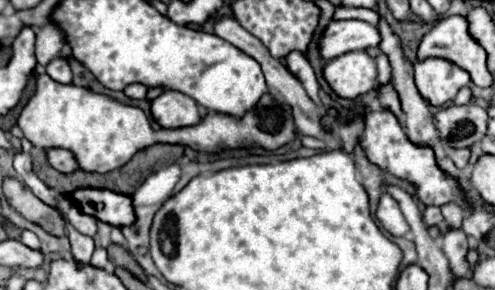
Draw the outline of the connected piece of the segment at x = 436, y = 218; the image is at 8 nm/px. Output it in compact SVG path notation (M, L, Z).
M426 206L426 210L422 212L422 218L424 218L426 226L438 226L444 222L444 216L438 206Z

